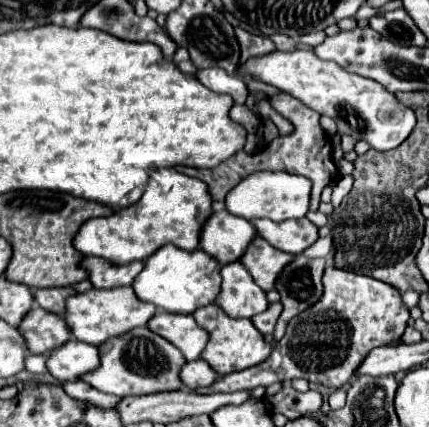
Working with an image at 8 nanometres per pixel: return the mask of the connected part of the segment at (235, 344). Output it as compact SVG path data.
M218 304L198 308L194 312L194 318L196 318L198 324L202 324L202 328L206 328L210 332L210 340L208 340L204 352L202 352L202 358L222 376L230 374L230 372L236 372L236 370L246 370L250 366L256 366L260 362L264 362L272 352L272 346L256 330L252 320L230 318Z

